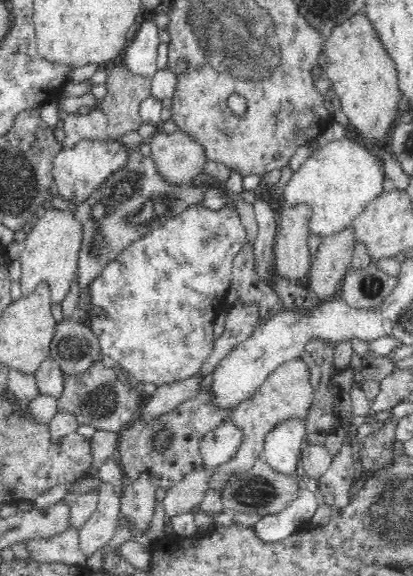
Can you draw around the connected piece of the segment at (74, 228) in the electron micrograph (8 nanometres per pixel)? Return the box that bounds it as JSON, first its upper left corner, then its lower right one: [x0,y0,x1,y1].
[20,210,82,304]

